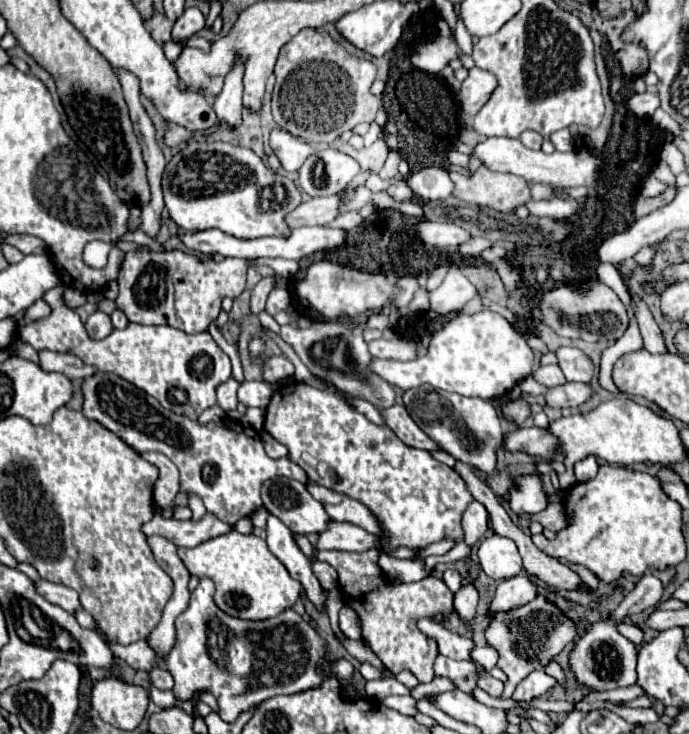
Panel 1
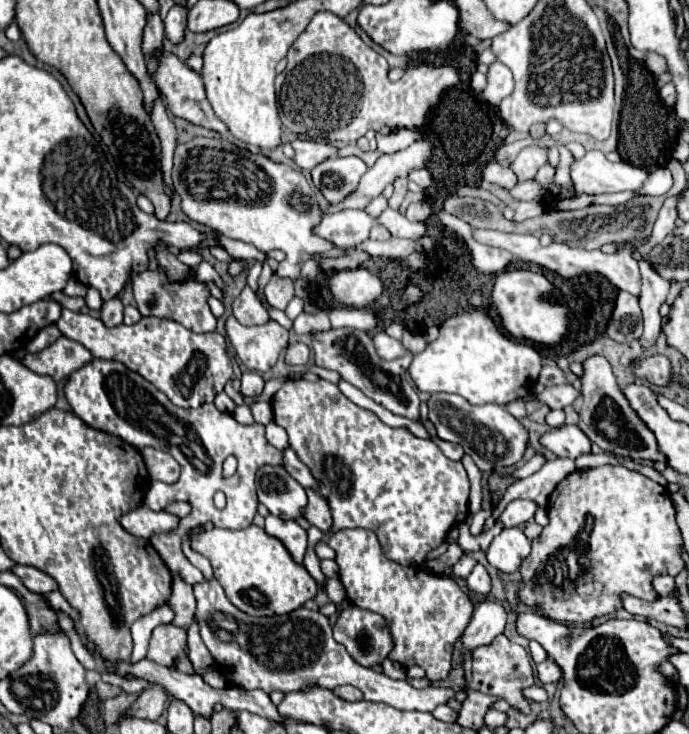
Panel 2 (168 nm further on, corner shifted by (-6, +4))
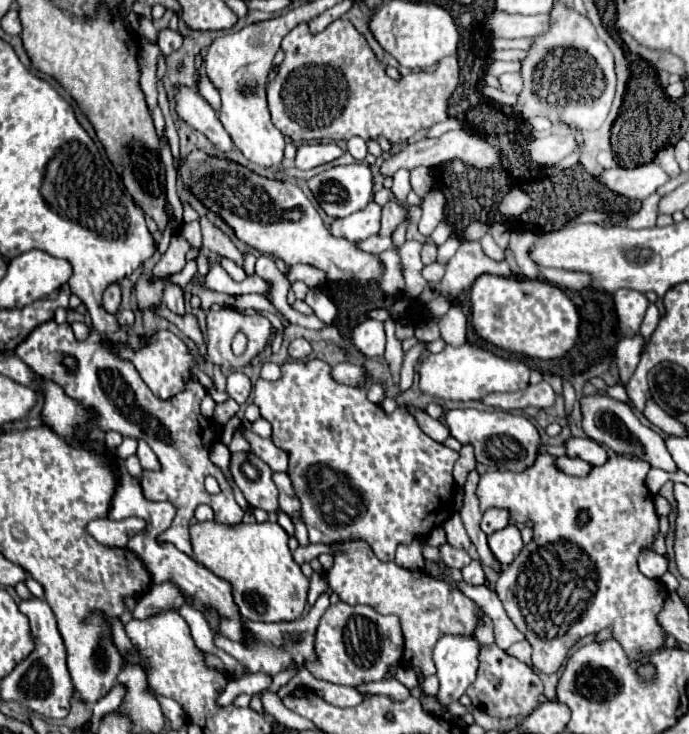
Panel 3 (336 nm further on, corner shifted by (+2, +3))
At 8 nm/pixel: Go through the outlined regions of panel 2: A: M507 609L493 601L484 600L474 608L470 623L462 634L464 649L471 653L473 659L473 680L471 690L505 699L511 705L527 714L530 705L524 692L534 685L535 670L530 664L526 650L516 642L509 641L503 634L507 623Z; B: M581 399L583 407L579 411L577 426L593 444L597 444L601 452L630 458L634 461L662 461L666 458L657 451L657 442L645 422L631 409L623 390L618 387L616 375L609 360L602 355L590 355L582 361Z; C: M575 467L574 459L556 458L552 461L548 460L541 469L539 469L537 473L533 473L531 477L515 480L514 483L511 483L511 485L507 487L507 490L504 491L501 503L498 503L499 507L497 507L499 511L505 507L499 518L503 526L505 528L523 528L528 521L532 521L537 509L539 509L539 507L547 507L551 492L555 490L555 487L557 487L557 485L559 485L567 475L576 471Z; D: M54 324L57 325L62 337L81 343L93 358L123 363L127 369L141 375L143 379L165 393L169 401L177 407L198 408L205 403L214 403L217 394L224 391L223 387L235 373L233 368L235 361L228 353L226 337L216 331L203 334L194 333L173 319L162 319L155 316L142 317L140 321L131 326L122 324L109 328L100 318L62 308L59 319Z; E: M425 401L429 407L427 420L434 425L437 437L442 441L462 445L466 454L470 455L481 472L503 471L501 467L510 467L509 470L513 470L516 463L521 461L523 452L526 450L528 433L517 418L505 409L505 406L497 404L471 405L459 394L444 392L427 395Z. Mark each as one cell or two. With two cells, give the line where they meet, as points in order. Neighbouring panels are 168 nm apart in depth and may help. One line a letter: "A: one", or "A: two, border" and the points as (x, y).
A: two, border (502, 634), (499, 634), (487, 644), (476, 646), (470, 652)
B: one
C: two, border (504, 506), (516, 498), (532, 500), (539, 506)
D: one
E: one

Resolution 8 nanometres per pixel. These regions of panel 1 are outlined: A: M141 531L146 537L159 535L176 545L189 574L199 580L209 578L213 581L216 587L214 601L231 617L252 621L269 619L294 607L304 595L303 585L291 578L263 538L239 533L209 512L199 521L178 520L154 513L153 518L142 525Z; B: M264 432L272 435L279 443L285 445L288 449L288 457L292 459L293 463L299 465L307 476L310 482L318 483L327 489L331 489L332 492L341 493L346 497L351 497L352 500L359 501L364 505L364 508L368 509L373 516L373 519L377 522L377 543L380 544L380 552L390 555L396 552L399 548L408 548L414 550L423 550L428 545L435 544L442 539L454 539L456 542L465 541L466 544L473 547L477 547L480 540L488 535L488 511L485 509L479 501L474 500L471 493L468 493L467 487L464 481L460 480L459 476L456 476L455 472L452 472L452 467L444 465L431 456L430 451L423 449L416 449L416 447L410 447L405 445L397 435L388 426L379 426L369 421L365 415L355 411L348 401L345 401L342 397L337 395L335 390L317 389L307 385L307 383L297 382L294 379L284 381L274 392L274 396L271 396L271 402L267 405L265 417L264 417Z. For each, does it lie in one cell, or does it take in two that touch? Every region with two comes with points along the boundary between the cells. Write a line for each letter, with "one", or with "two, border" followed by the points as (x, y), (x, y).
A: two, border (231, 527), (229, 530), (203, 540), (194, 546), (177, 547)
B: two, border (474, 500), (461, 515), (460, 525), (463, 540)

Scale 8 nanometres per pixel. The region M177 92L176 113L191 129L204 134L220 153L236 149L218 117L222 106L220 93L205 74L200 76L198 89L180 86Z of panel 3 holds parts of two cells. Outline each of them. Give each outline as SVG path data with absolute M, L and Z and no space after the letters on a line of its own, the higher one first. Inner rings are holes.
M205 74L200 76L198 91L199 94L201 94L201 97L205 98L215 112L220 111L222 106L220 93L215 86L213 86L213 83L209 80L209 78L205 76Z
M180 86L176 93L176 113L191 129L204 134L220 153L235 150L233 139L227 133L218 112L201 97L195 87Z

